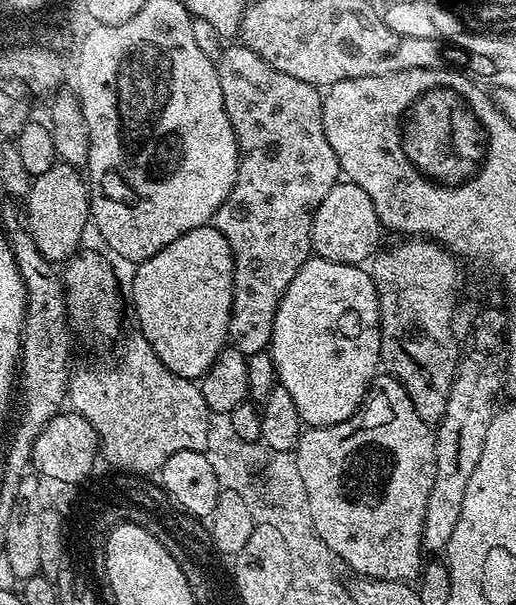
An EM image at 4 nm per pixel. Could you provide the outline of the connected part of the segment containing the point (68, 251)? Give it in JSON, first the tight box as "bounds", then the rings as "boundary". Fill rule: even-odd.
{"bounds":[25,162,91,262],"boundary":[[[57,162],[45,174],[34,177],[25,201],[29,230],[47,260],[66,262],[80,251],[83,231],[89,228],[91,197],[84,173],[71,164]]]}

